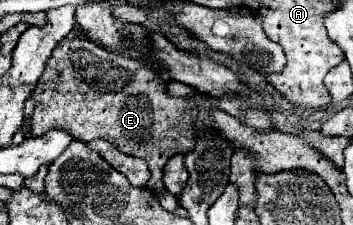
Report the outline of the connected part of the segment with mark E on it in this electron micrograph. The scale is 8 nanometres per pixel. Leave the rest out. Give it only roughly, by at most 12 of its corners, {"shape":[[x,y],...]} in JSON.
{"shape":[[83,37],[29,97],[33,137],[61,129],[145,159],[195,145],[199,115],[137,59]]}

